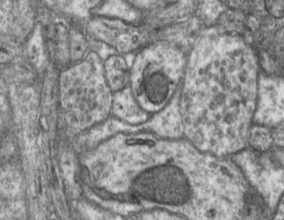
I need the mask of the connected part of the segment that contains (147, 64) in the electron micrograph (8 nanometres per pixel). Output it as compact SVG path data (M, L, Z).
M152 42L133 54L129 85L138 105L149 114L162 110L183 79L186 63L187 53L168 42Z

